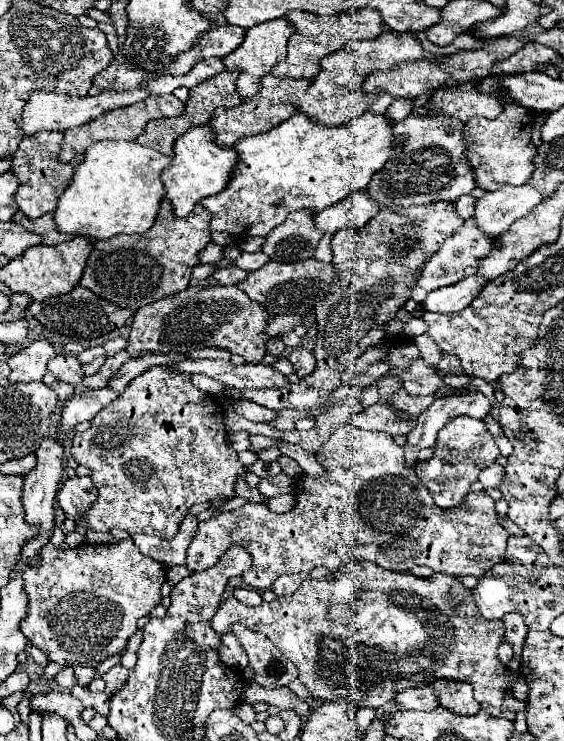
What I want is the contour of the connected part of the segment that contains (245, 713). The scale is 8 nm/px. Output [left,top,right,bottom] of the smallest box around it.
[234,701,256,723]

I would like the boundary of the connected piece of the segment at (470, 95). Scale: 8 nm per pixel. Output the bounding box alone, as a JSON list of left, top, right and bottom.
[426,83,502,123]

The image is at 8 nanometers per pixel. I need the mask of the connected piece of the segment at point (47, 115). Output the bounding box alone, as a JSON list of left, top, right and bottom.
[18,89,148,137]

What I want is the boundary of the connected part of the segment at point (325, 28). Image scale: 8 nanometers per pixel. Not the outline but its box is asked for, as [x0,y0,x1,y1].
[272,9,382,79]

